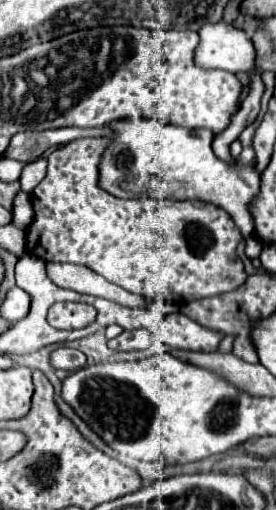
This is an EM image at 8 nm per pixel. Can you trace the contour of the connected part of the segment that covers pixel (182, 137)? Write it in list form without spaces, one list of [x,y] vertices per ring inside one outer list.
[[[123,119],[123,121],[111,121],[105,127],[111,131],[111,135],[109,135],[109,147],[101,155],[101,163],[99,163],[101,189],[121,199],[135,199],[135,197],[149,197],[149,187],[151,187],[153,199],[173,199],[173,201],[193,199],[193,201],[213,203],[225,209],[233,217],[235,225],[239,225],[243,239],[253,235],[253,221],[251,221],[251,213],[247,213],[247,201],[251,201],[251,197],[255,197],[255,189],[259,189],[257,167],[241,165],[241,163],[229,165],[223,159],[219,159],[211,149],[213,143],[211,131],[207,129],[187,131],[173,125],[161,125],[159,121],[153,119],[141,119],[141,121]]]

